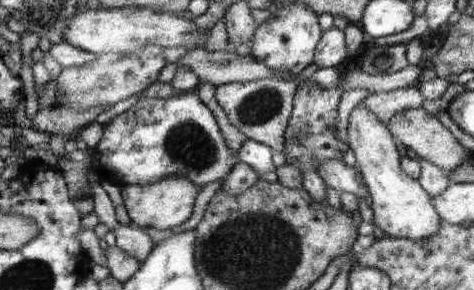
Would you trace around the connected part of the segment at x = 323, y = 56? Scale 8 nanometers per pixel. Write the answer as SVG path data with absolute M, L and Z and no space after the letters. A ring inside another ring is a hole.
M334 27L324 32L323 39L320 40L319 47L316 48L314 63L318 69L335 68L344 63L349 56L346 33Z

